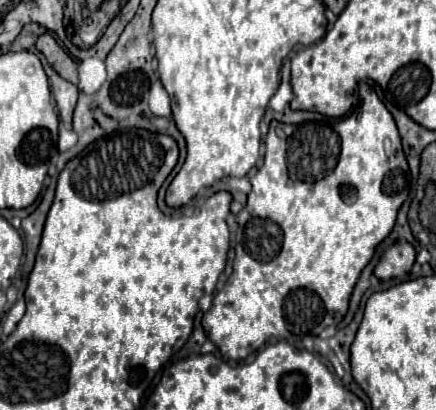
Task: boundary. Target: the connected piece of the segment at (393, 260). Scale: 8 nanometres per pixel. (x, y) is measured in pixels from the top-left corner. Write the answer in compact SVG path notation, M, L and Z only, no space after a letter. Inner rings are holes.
M403 242L403 244L393 244L389 246L381 258L379 258L379 264L375 266L375 276L379 280L389 280L389 278L401 278L405 276L411 266L415 262L415 248L409 244L409 242Z

